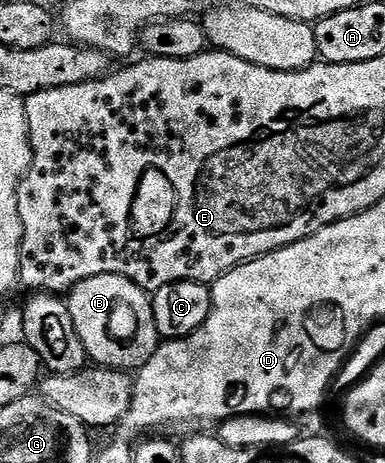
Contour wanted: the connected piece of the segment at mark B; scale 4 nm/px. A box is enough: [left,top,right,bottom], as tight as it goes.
[66,275,162,373]

